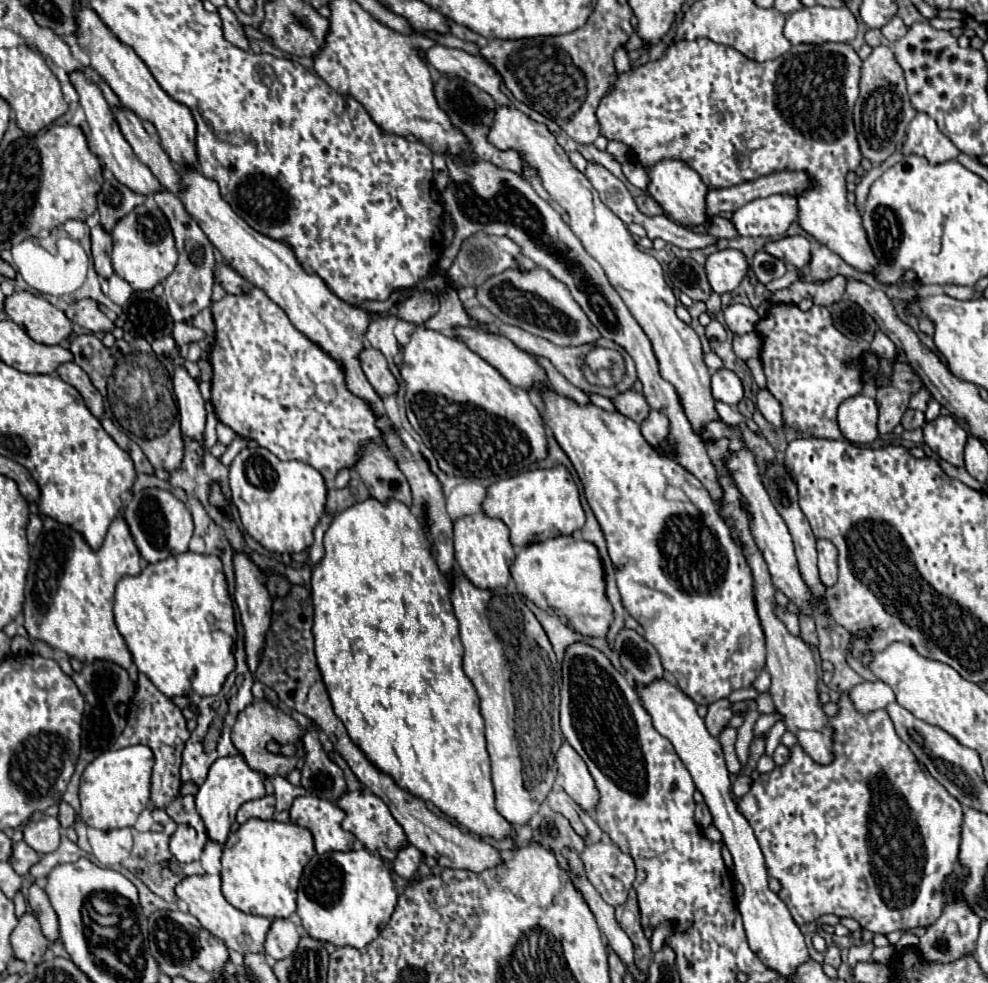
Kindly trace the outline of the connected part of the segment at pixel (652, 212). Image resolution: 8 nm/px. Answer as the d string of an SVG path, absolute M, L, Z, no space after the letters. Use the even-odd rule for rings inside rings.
M649 195L637 197L635 203L637 203L639 211L641 211L643 215L647 215L647 217L655 217L655 215L661 215L661 213L663 213L663 209L657 205L657 201L653 201L653 197L649 197Z

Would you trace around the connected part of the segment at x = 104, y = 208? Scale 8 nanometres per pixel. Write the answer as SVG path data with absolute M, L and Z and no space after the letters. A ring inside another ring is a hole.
M107 177L99 195L97 195L97 211L99 211L99 225L105 231L113 231L115 223L131 213L137 205L141 205L145 197L133 193L129 187L121 185L115 177Z

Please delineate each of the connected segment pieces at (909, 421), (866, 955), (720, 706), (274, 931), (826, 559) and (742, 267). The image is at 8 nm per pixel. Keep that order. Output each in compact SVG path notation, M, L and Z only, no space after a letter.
M907 409L903 419L901 419L901 425L905 431L913 431L913 429L919 429L925 425L925 417L921 411L915 411L915 409Z
M871 942L859 947L852 946L849 949L848 964L855 967L855 965L860 961L870 961L873 950L874 945Z
M721 699L721 701L711 703L709 713L705 717L705 725L707 725L709 733L719 733L727 725L727 721L731 719L731 715L733 713L729 709L729 701L727 699Z
M275 919L265 941L265 953L273 959L287 959L299 943L299 931L289 919Z
M819 539L817 541L817 553L819 553L819 575L821 581L827 587L833 587L837 583L839 577L839 569L837 569L837 549L831 541Z
M723 249L723 251L711 253L705 263L705 271L711 283L711 289L719 295L731 293L733 289L739 287L741 279L745 277L747 265L749 263L741 251Z

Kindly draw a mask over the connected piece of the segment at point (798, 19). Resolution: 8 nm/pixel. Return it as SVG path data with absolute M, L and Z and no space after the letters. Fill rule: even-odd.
M821 5L803 7L787 17L785 37L791 45L851 43L857 35L857 21L847 7L825 9Z

